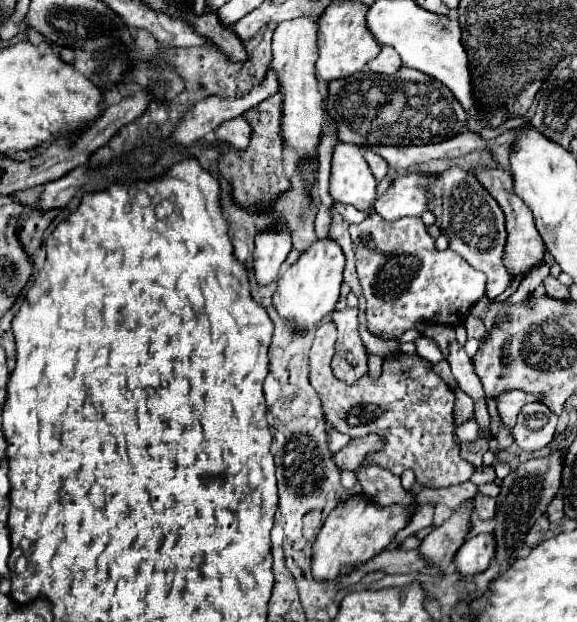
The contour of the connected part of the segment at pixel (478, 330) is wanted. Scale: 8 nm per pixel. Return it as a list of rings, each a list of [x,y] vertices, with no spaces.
[[[467,318],[465,328],[467,328],[467,340],[471,340],[471,338],[481,340],[485,336],[485,326],[479,318]]]

